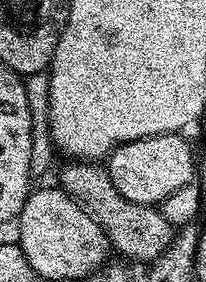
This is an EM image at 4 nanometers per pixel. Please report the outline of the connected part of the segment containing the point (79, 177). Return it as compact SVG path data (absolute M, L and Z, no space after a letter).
M97 162L70 166L74 167L66 167L58 175L57 182L61 190L71 195L94 218L96 225L104 229L111 248L117 254L119 251L124 258L131 259L134 263L149 265L156 261L156 257L160 257L160 253L164 253L164 249L168 249L168 245L174 240L176 228L168 225L168 221L164 221L157 206L149 207L136 201L128 201L124 193L120 193L116 185L112 185L105 166Z

